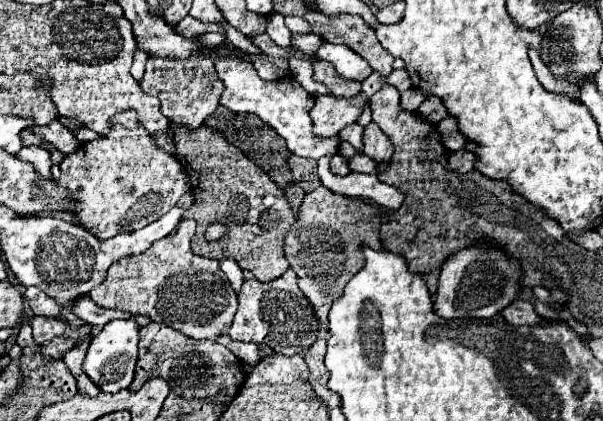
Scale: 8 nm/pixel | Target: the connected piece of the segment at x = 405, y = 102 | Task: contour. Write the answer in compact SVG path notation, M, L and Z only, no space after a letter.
M412 84L412 92L404 92L404 94L402 94L402 106L408 108L408 110L416 110L426 96L428 96L426 92L422 92L420 88L416 88L416 86Z

